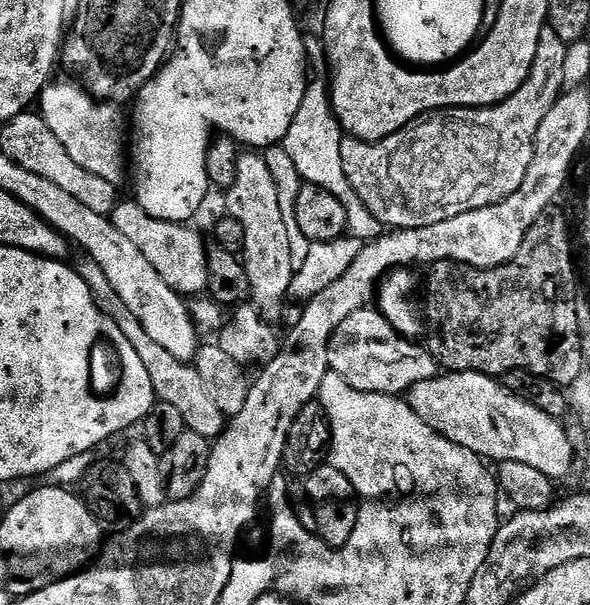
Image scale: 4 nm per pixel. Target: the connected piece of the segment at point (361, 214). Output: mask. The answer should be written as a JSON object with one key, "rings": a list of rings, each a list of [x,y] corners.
{"rings":[[[307,33],[303,40],[311,80],[304,90],[304,102],[300,102],[300,110],[296,110],[296,118],[292,118],[292,126],[288,126],[288,134],[282,139],[281,146],[295,162],[296,170],[299,171],[305,183],[315,184],[328,190],[328,194],[332,194],[340,202],[340,206],[344,206],[346,231],[351,237],[365,242],[376,240],[383,235],[383,225],[378,223],[376,214],[372,214],[372,210],[368,210],[368,206],[360,202],[360,196],[356,194],[356,190],[352,190],[344,174],[342,159],[336,154],[342,145],[344,133],[338,127],[338,119],[334,117],[334,107],[330,101],[325,43],[317,33]]]}

